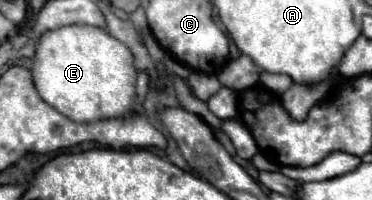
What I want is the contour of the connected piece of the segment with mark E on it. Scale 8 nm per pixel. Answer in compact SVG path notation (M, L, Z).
M72 24L42 32L30 72L40 98L74 122L124 118L134 112L134 84L138 76L134 56L102 28Z

